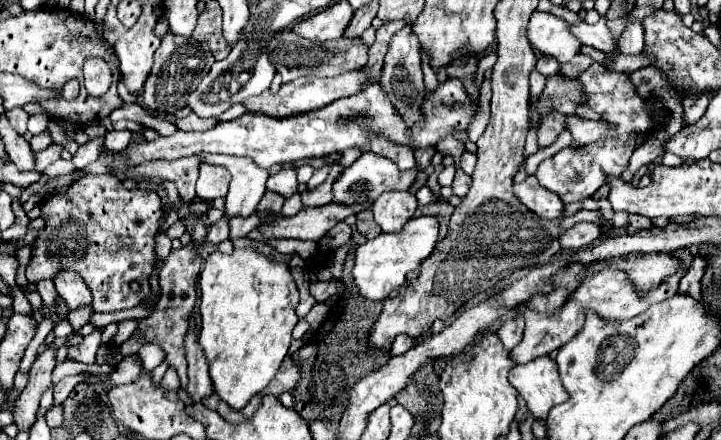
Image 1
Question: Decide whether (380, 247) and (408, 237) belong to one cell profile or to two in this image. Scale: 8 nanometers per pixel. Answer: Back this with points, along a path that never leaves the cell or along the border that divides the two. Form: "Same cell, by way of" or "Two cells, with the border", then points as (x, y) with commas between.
Same cell, by way of (395, 251)

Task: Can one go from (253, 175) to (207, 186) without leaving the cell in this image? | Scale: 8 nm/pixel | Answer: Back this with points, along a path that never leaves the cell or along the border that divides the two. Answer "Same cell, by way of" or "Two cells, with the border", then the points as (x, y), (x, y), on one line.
Two cells, with the border (203, 163), (208, 163), (209, 165), (221, 165), (228, 169), (229, 174), (231, 176), (231, 181), (229, 182), (229, 191), (225, 198)

